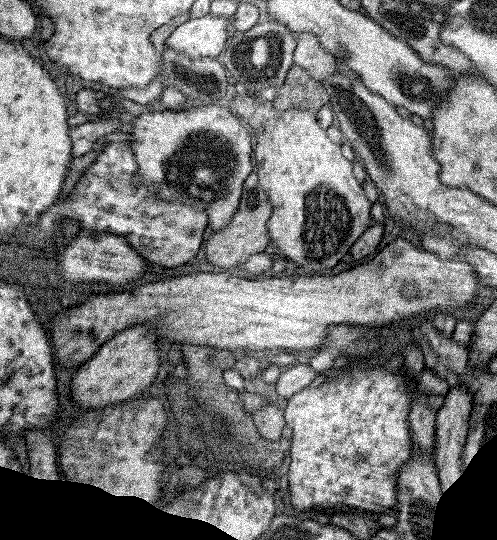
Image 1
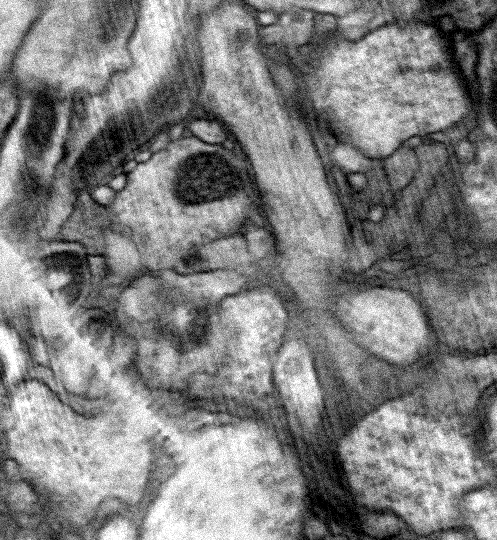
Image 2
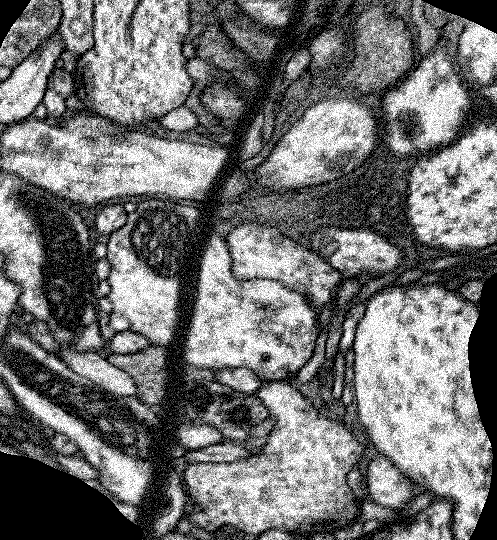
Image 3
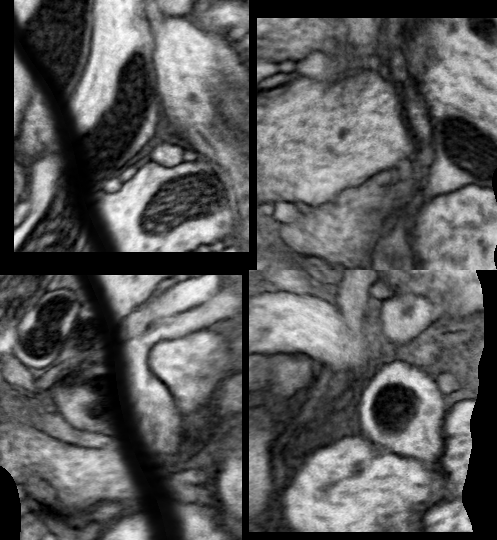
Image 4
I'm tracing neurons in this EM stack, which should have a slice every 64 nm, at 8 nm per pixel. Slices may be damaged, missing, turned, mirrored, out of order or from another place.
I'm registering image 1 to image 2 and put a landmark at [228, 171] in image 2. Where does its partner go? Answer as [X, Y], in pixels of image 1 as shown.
[325, 253]

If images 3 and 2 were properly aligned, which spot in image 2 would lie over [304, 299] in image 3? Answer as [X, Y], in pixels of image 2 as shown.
[229, 362]

